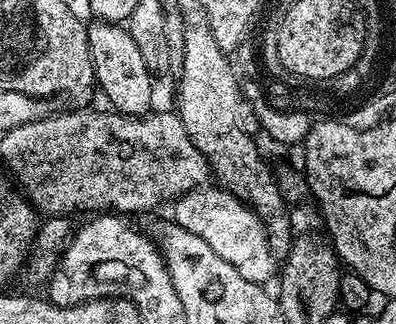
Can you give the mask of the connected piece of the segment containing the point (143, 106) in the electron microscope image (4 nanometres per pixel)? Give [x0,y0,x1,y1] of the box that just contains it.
[87,20,154,116]

